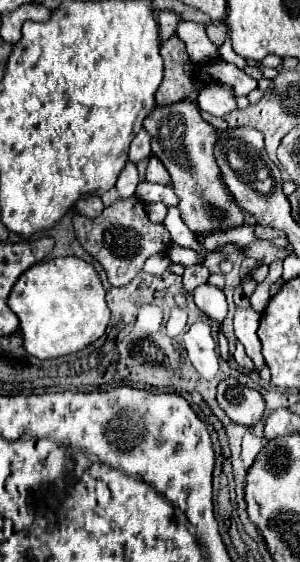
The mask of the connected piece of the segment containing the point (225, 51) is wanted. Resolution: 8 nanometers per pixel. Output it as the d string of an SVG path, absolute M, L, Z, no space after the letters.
M227 39L219 48L220 57L228 63L236 65L239 69L244 70L247 62L244 58L237 55L231 45L231 41Z

